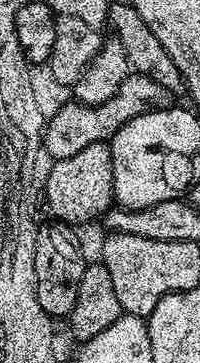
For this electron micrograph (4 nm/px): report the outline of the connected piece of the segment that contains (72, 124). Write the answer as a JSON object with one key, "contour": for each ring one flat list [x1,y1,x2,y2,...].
{"contour":[[131,72,121,84,119,91,109,100,105,100,105,104,86,106,84,102,68,100,52,118,50,115,46,119,41,146,46,157,48,154,48,159,51,160,77,156,77,152,81,152,81,148,89,148,89,144,110,143,112,136,125,124,129,124,133,116,141,116,154,110,169,110,172,105,172,94,161,88,157,80,149,80,149,76]]}

